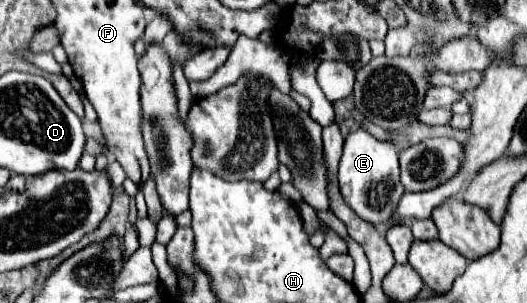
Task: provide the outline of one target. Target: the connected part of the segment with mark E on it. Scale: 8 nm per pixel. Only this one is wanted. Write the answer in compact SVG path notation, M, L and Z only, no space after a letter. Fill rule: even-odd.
M365 129L351 133L345 139L343 157L339 163L339 187L345 203L361 219L369 219L369 223L373 225L389 221L405 191L399 181L399 153L395 145L371 137ZM371 189L375 189L375 197L371 197Z

